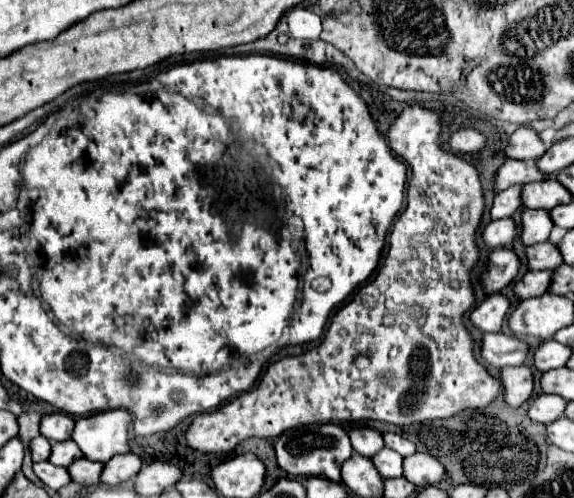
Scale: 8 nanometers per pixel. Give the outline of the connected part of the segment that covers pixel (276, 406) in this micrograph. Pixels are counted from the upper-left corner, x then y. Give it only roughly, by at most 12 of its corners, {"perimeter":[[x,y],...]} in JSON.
{"perimeter":[[411,106],[407,208],[313,350],[195,416],[229,452],[317,422],[405,426],[501,390],[463,314],[485,206]]}

